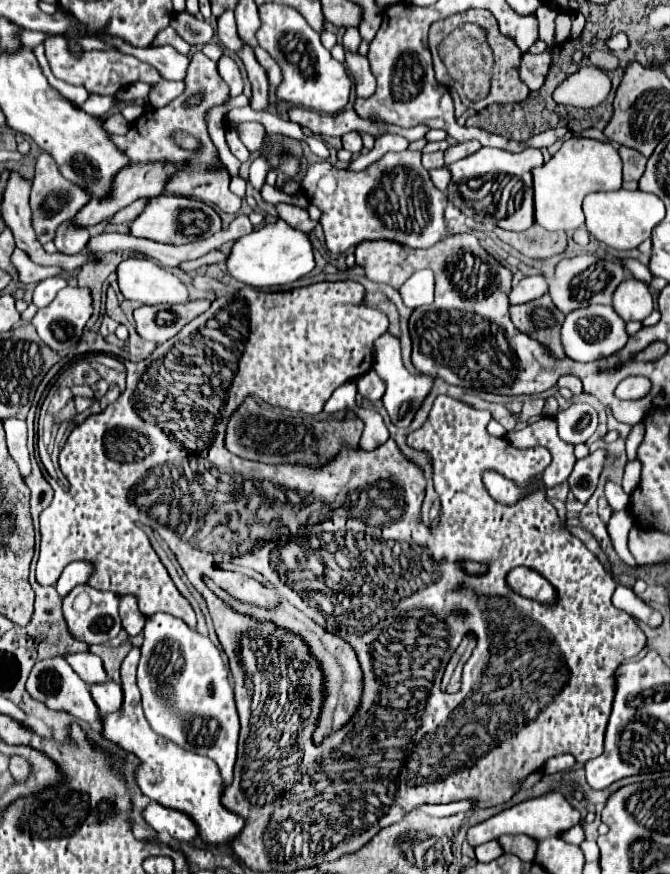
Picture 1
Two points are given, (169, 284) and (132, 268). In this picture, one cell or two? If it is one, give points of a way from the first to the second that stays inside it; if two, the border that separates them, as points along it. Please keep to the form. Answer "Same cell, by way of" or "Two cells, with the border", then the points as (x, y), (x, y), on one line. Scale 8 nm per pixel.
Same cell, by way of (151, 276)

